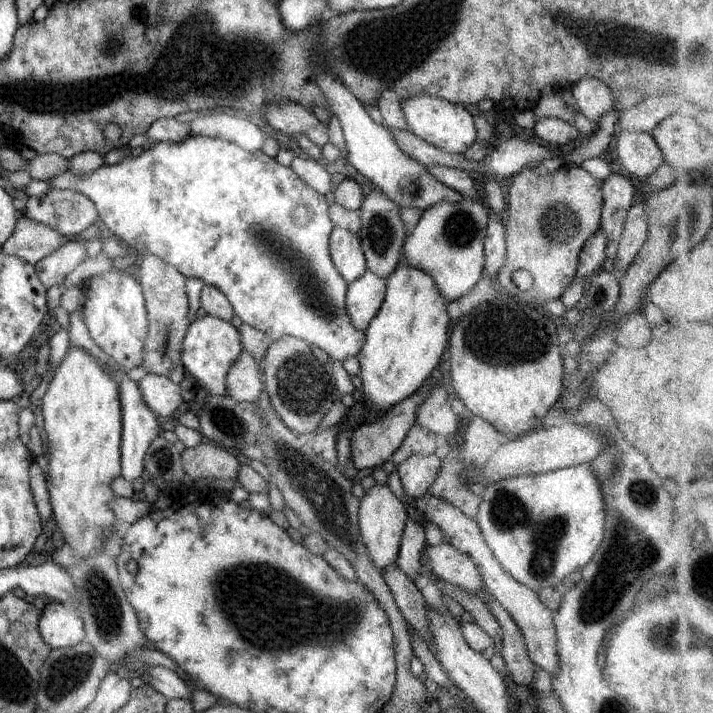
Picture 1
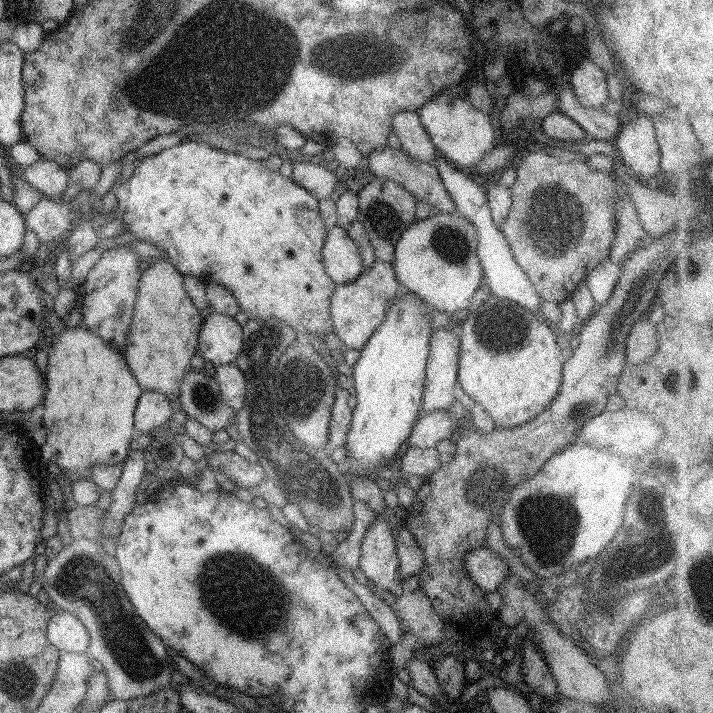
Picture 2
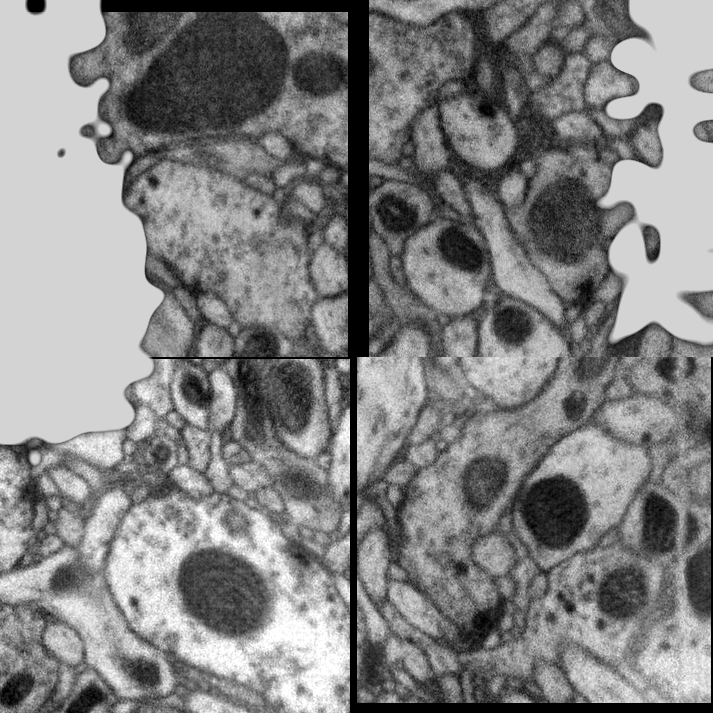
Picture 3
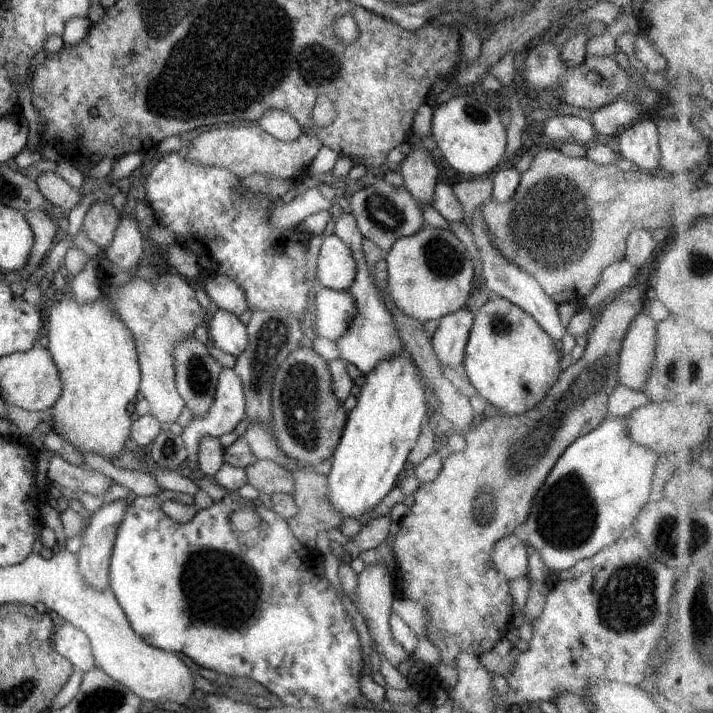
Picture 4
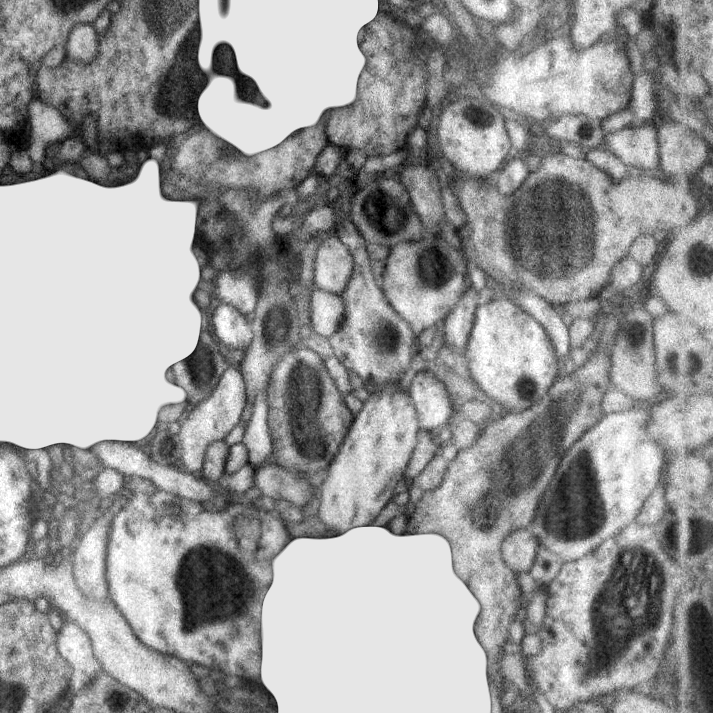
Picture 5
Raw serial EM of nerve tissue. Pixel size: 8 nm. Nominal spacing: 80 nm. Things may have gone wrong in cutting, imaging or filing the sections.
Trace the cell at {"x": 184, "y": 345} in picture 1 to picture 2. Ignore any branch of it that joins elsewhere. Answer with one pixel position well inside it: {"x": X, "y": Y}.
{"x": 220, "y": 342}

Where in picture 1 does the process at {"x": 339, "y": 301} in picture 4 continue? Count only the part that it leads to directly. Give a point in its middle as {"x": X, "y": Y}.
{"x": 364, "y": 296}

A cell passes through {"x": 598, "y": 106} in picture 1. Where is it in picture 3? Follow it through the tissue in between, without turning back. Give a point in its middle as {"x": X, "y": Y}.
{"x": 605, "y": 86}

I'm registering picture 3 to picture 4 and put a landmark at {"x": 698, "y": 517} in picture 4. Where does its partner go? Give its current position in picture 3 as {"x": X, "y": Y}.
{"x": 695, "y": 506}

